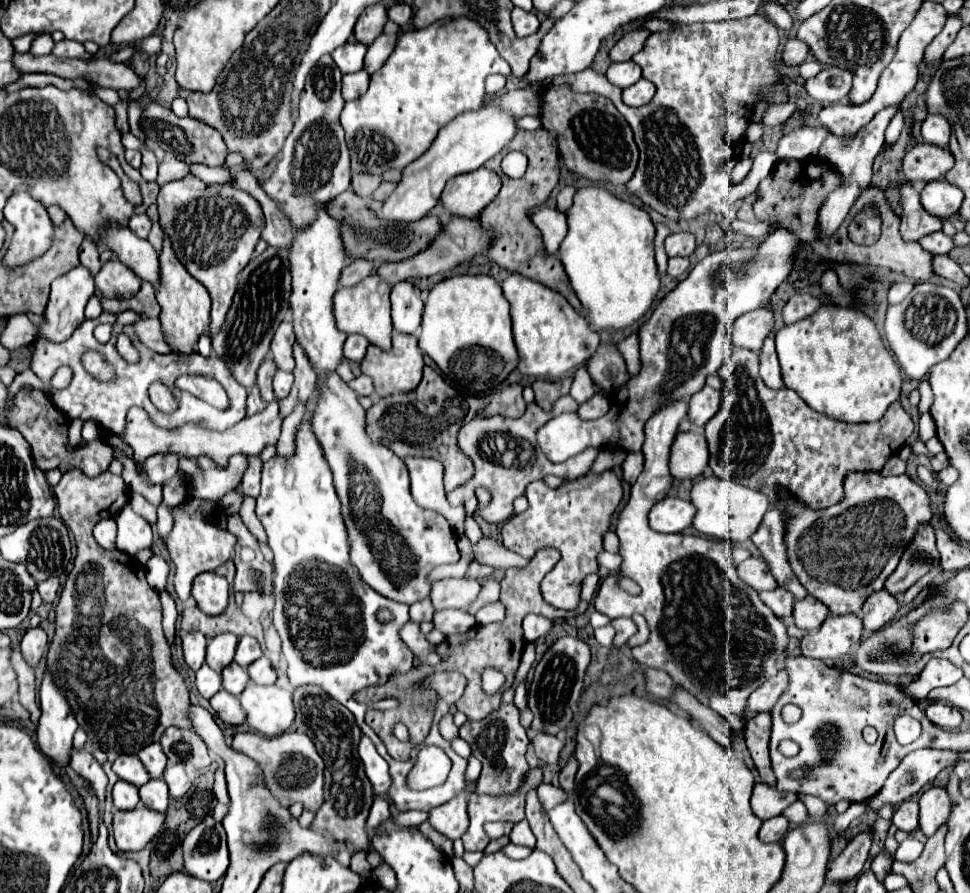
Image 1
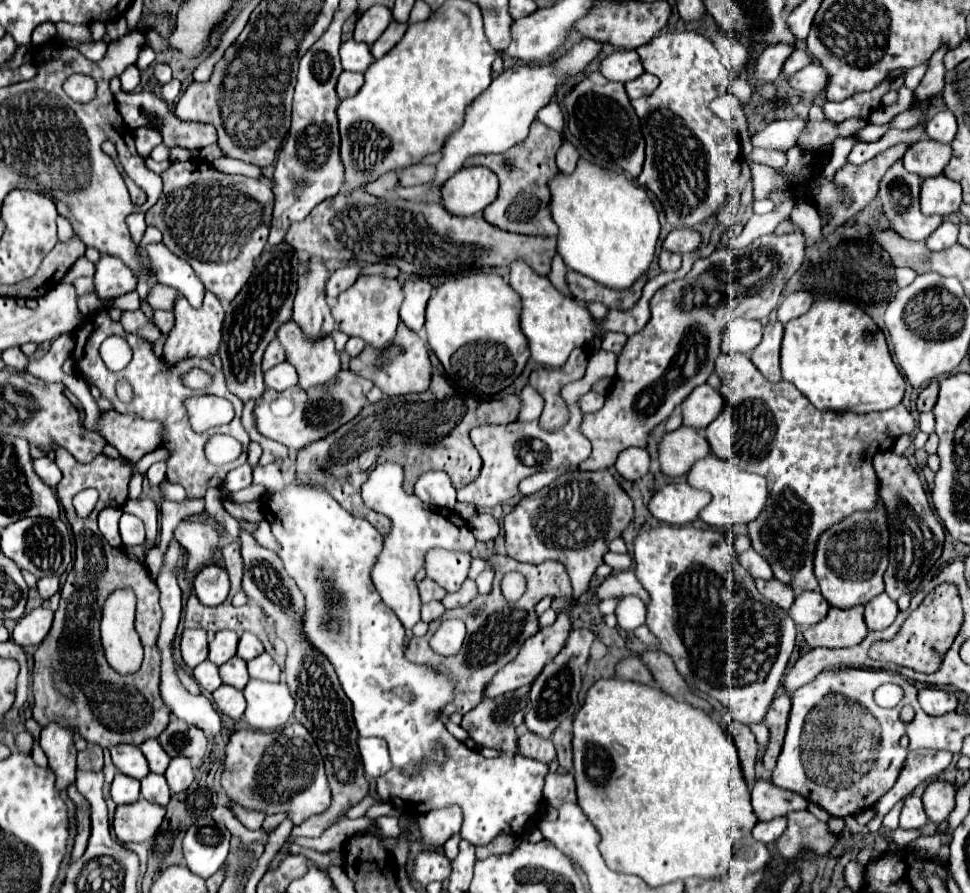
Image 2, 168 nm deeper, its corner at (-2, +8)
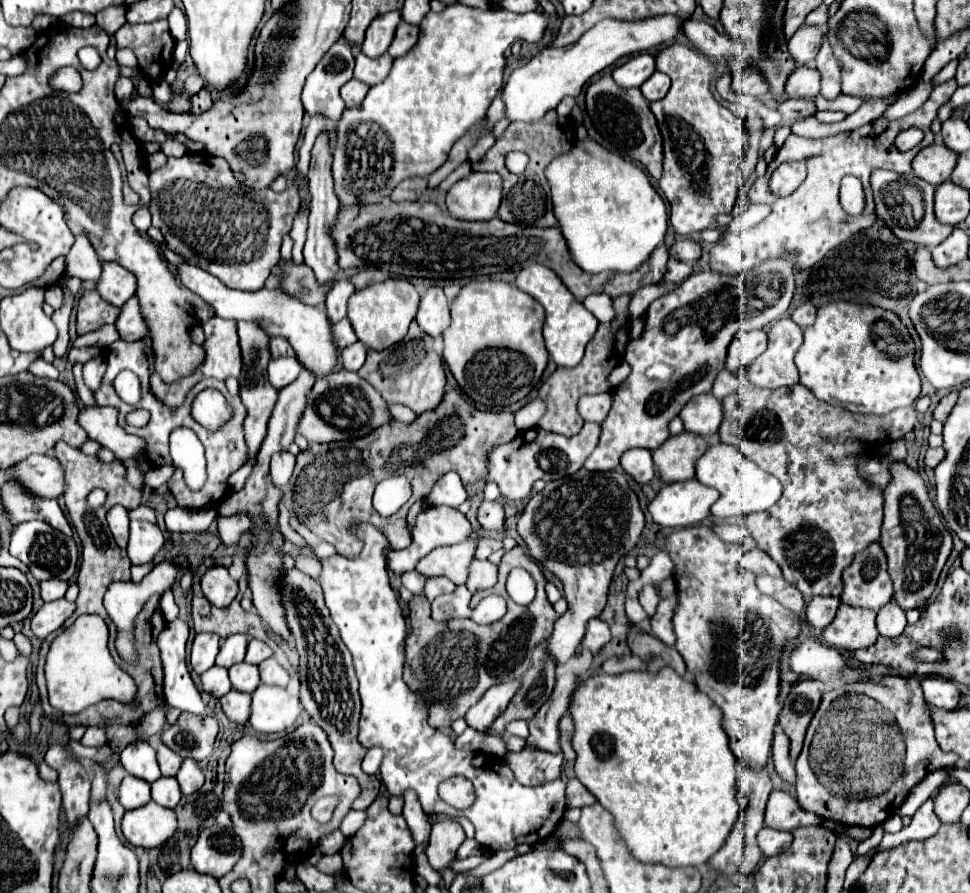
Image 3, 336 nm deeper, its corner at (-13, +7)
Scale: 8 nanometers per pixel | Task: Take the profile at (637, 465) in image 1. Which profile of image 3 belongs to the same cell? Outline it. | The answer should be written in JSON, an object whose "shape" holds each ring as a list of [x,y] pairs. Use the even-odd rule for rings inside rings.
{"shape":[[[627,449],[627,453],[623,453],[621,457],[621,467],[637,483],[649,483],[655,473],[653,457],[651,457],[651,451],[647,449]]]}

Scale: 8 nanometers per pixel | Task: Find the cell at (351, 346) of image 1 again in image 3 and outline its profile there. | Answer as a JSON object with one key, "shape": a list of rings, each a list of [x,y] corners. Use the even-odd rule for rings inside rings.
{"shape":[[[353,343],[345,349],[341,349],[341,365],[343,369],[349,371],[359,371],[361,365],[365,363],[365,355],[367,355],[367,347],[363,343]]]}

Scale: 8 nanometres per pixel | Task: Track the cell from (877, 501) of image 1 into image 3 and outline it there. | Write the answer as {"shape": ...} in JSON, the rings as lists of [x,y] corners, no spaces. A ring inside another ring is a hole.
{"shape":[[[875,541],[855,557],[843,571],[843,603],[853,607],[867,607],[879,611],[893,597],[893,583],[887,573],[887,559]]]}

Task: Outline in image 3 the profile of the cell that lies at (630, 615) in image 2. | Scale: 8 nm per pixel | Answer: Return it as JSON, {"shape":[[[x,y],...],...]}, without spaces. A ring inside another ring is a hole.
{"shape":[[[645,585],[645,587],[643,587],[643,593],[639,595],[639,601],[641,601],[641,605],[643,605],[643,609],[647,611],[649,617],[653,617],[659,599],[661,599],[661,595],[657,593],[657,589],[655,589],[653,585]]]}

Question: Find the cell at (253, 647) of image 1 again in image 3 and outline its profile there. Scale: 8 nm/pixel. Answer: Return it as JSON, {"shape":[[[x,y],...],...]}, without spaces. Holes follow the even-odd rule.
{"shape":[[[251,639],[249,645],[247,645],[247,655],[245,655],[245,661],[251,663],[251,665],[259,665],[261,661],[269,659],[273,655],[273,651],[259,639]]]}

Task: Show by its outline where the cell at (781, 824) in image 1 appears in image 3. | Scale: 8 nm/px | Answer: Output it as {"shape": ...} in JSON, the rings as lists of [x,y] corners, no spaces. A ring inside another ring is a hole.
{"shape":[[[763,827],[757,835],[757,845],[765,857],[773,857],[773,855],[783,853],[791,845],[791,841],[793,841],[791,833],[783,833],[783,831],[767,829],[767,827]]]}

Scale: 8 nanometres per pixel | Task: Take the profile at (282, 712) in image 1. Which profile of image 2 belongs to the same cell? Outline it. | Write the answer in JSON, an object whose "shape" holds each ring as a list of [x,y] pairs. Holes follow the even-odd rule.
{"shape":[[[250,680],[244,688],[244,698],[248,702],[244,718],[256,730],[264,730],[264,732],[280,730],[280,728],[284,728],[284,724],[288,722],[288,718],[294,712],[294,698],[284,682],[272,684],[272,682],[262,682],[262,680]]]}

